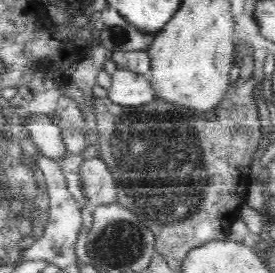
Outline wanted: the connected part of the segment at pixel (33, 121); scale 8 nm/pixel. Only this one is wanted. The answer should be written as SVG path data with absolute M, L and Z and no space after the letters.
M45 115L33 116L25 122L25 128L29 130L31 140L38 146L40 152L52 159L58 159L69 155L63 142L61 129L55 126Z

